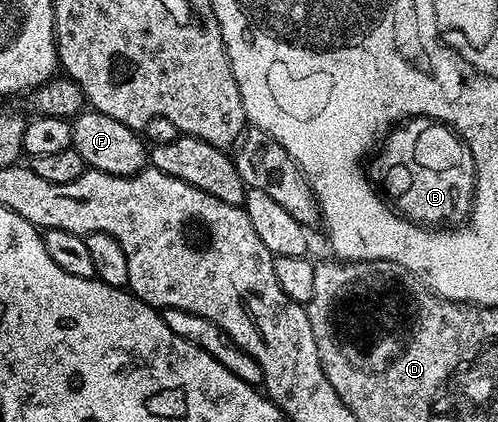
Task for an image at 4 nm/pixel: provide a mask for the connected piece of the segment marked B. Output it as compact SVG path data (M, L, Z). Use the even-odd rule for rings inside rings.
M425 117L410 118L388 132L374 157L374 180L381 189L383 184L382 192L407 220L424 227L455 227L466 222L475 201L475 160L454 129Z

